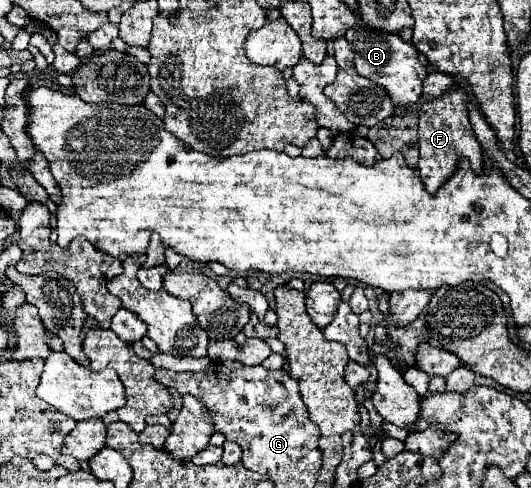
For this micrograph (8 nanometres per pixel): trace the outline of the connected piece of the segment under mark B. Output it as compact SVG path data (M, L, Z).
M357 20L355 26L351 26L347 30L345 38L349 42L353 42L355 70L365 78L383 84L383 88L389 92L395 106L409 106L421 98L421 94L423 94L421 86L423 86L423 78L427 76L427 70L419 62L419 54L413 44L403 42L401 36L397 36L397 34L369 28L361 20Z

